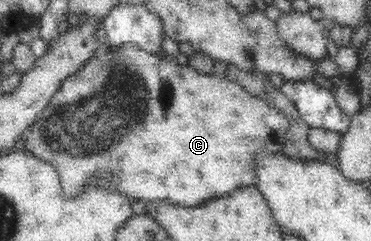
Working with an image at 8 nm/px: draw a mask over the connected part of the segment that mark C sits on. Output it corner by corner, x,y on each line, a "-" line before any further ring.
125,44
123,47
117,48
116,51
102,50
98,55
93,56
79,72
75,72
71,77
67,77
67,80
61,85
61,89
57,89
56,95
43,108
41,115
36,118
35,123
28,127
28,131
23,136
23,139
27,151
31,151
37,159
48,162
49,165
52,165
57,170
61,191
65,192
67,197
74,197
75,194
81,193
81,189
94,176
108,173
111,177
117,175
111,181
103,183
108,189
113,190
113,192
121,192
125,197
133,200
145,202
163,200
173,205
192,208
196,205
204,204
207,200
231,195
231,193
237,191
239,188
255,186
257,183
255,157
259,155
282,154
284,145
287,144
287,133
289,131
288,120
284,113
269,105
265,100
249,94
241,85
222,79
222,77
215,74
203,75
189,65
182,67
177,64
175,59
163,54
152,54
137,48
133,44

